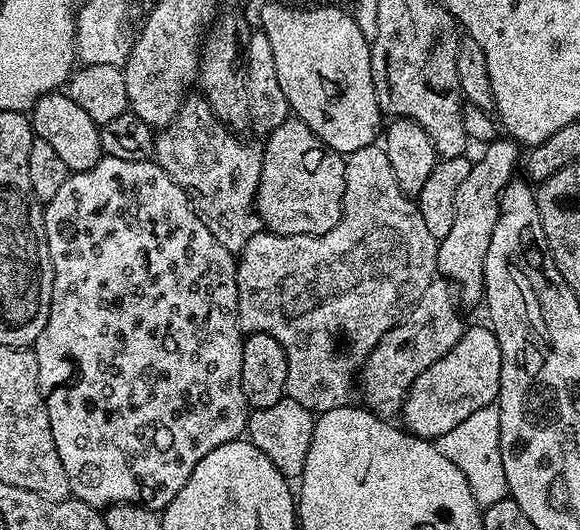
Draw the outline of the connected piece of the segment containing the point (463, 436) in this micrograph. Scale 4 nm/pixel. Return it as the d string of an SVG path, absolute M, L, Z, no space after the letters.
M493 406L483 408L470 414L466 422L458 422L454 430L439 437L438 447L462 474L466 474L466 482L470 482L470 490L476 503L487 506L494 502L502 502L508 496L506 470L502 470L502 450L500 449L500 410Z

